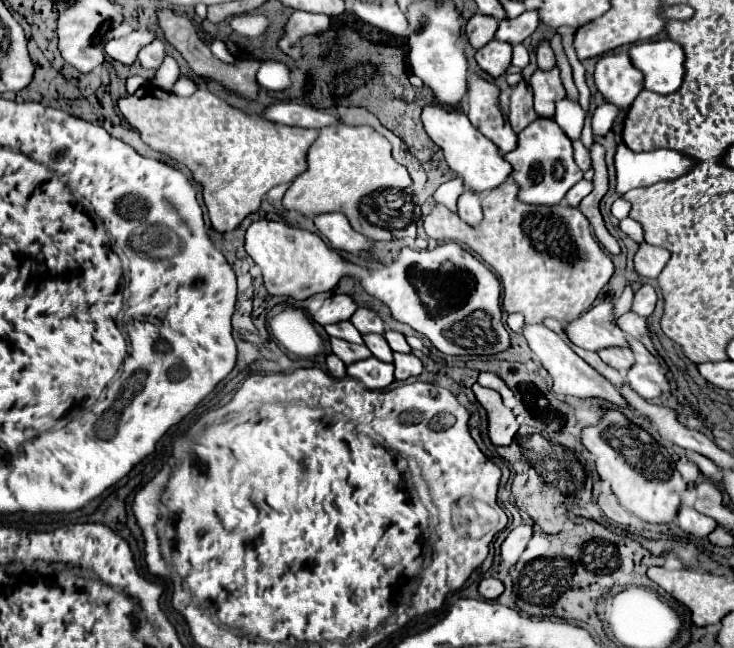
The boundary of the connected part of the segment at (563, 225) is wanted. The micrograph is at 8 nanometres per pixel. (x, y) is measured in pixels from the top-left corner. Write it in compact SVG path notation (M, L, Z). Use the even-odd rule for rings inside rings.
M509 178L497 188L483 194L483 220L477 226L469 226L459 218L457 212L451 212L443 204L435 204L431 214L425 218L425 232L431 240L447 242L455 240L459 244L469 246L469 250L479 256L485 264L489 264L501 278L503 284L503 310L505 312L521 312L527 324L543 322L543 318L551 316L559 322L571 322L581 316L603 288L609 284L615 274L615 266L611 258L599 248L593 232L589 228L589 220L569 206L529 206L517 200L517 184Z

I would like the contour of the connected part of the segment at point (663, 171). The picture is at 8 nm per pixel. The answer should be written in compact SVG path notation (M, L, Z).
M625 144L617 146L615 170L617 170L617 194L625 194L631 188L651 186L661 180L673 180L693 166L691 158L675 150L631 152Z

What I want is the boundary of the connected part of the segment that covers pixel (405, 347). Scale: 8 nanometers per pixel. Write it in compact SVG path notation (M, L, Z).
M389 330L389 332L385 332L383 336L385 336L385 340L389 342L389 346L391 346L393 352L403 352L403 354L409 354L409 352L411 352L411 346L407 344L407 340L405 340L405 336L403 336L401 332Z

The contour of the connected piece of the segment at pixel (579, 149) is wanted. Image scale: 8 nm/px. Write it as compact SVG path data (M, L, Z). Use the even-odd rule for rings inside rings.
M573 140L573 150L575 150L575 162L577 162L577 166L585 172L591 166L589 152L583 148L583 144L579 140Z

